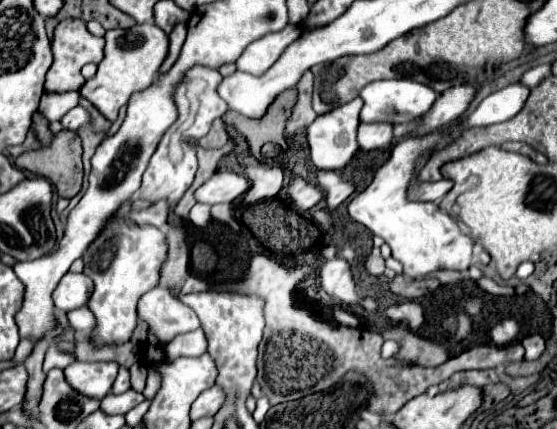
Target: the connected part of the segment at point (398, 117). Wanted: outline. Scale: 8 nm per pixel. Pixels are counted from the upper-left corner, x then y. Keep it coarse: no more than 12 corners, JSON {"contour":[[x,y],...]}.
{"contour":[[407,78],[361,88],[361,122],[403,124],[437,92]]}

